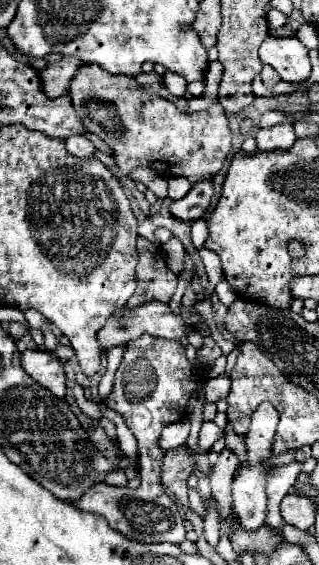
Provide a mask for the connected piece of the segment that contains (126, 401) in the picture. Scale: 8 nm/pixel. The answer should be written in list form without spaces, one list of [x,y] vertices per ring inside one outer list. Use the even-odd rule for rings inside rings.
[[[140,336],[138,340],[132,340],[128,344],[120,368],[116,372],[114,388],[106,396],[104,406],[108,410],[118,412],[138,440],[141,484],[136,490],[96,484],[78,502],[74,502],[76,508],[104,516],[114,530],[136,542],[180,544],[186,538],[182,510],[170,504],[170,496],[166,494],[160,482],[164,450],[158,446],[158,438],[164,426],[180,422],[186,416],[188,402],[198,382],[200,380],[196,378],[196,372],[186,358],[186,350],[178,340]]]

